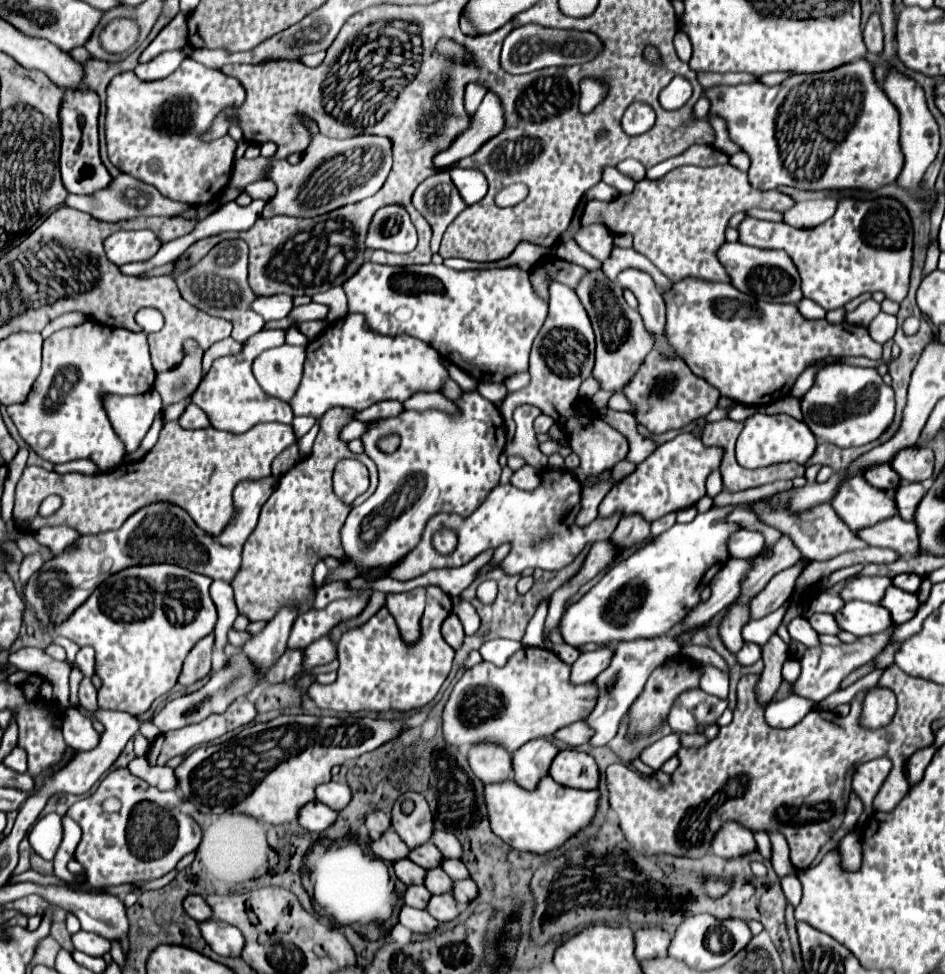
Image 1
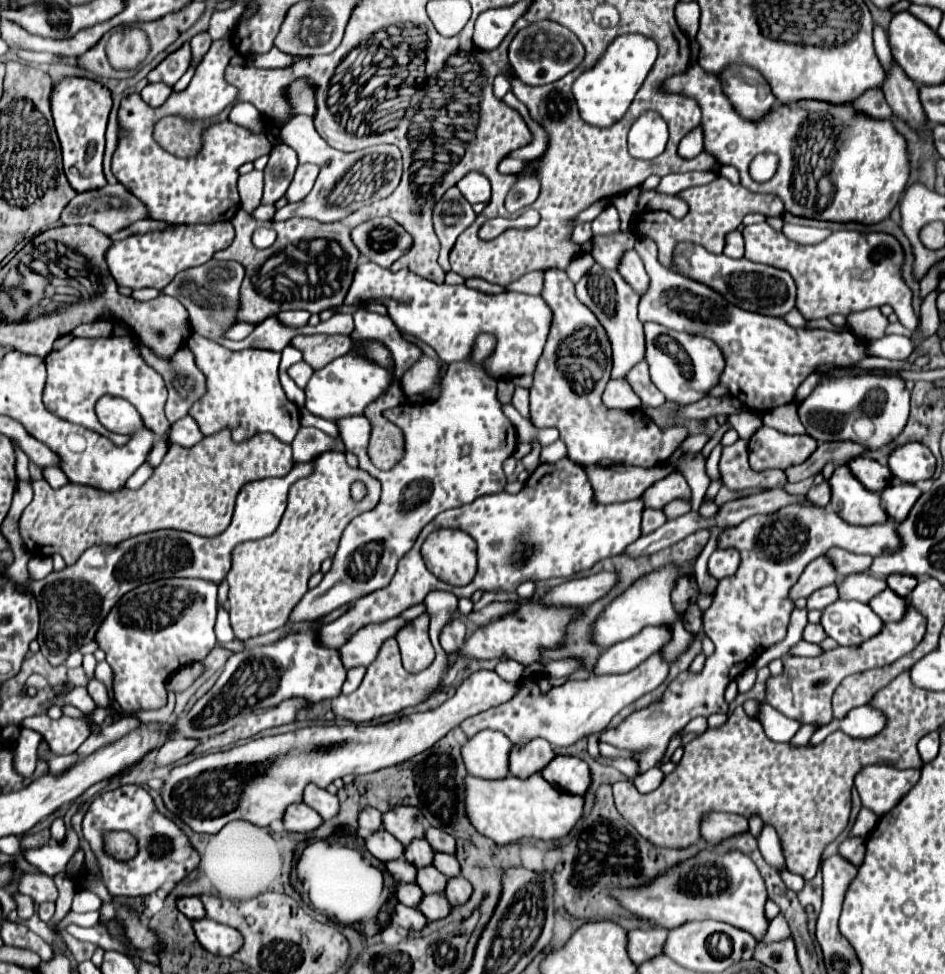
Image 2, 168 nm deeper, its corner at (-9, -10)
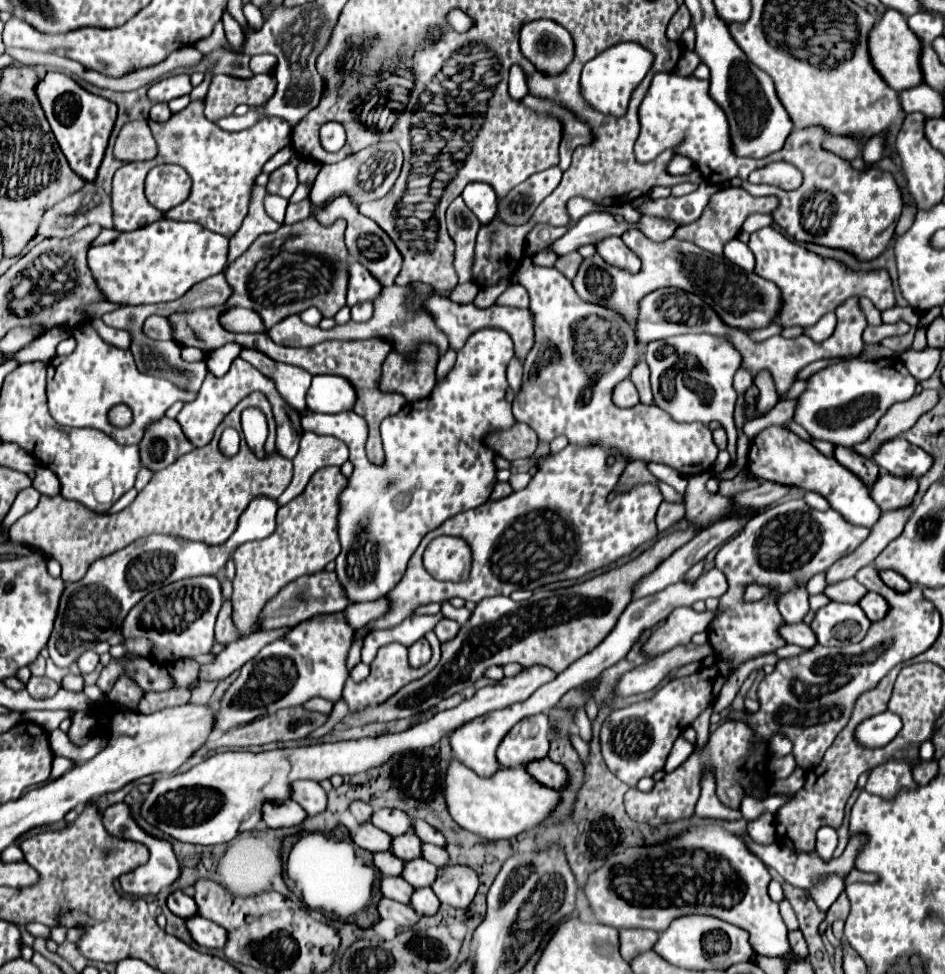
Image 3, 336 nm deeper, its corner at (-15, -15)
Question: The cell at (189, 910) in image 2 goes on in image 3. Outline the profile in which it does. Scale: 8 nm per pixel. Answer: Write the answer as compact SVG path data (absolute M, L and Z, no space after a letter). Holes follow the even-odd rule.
M174 891L174 893L166 899L166 905L168 905L168 909L170 909L174 915L178 915L178 917L182 917L182 919L188 919L188 917L196 915L196 901L194 901L192 897L188 897L186 893L182 893L182 891Z

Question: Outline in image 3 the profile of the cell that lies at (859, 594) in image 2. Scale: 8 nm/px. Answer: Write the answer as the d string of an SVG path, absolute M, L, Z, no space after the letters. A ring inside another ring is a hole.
M853 577L844 579L840 583L830 583L824 589L824 595L832 601L842 601L842 603L858 603L862 595L866 595L868 590Z

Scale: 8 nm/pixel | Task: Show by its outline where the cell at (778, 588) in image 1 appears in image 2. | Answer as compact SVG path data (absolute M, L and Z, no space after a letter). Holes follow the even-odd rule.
M820 556L806 566L806 570L798 578L798 582L790 588L790 600L808 598L814 590L828 586L828 584L834 584L836 578L838 578L838 574L836 574L834 566L830 566L826 556Z

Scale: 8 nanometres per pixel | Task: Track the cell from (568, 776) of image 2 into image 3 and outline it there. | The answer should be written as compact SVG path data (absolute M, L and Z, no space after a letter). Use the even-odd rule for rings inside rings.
M548 757L546 759L534 759L526 765L526 771L528 775L532 775L538 783L546 785L546 787L552 787L552 789L562 789L566 785L566 769L554 761L550 761Z

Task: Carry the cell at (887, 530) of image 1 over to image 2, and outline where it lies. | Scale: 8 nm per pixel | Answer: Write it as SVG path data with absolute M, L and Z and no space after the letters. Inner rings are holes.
M794 504L768 516L754 516L740 526L726 530L718 542L718 548L726 546L734 546L742 554L742 566L734 576L720 580L714 592L714 602L704 612L704 632L714 642L716 652L706 660L700 674L680 674L668 686L658 704L634 712L618 728L606 730L608 744L640 752L640 772L657 766L670 738L692 718L728 714L728 704L724 700L726 686L740 676L742 670L752 666L752 662L766 648L786 636L786 626L794 610L788 590L800 578L808 562L822 556L832 546L870 556L894 554L902 548L902 540L894 520L874 526L852 526L830 508Z

